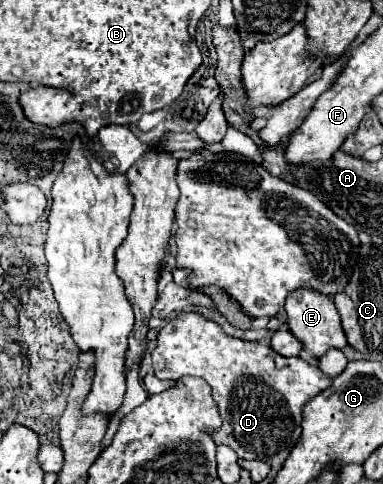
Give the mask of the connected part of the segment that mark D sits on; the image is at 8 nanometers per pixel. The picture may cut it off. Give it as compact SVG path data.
M181 313L173 321L169 321L157 335L157 347L151 351L153 371L159 379L181 379L185 375L203 377L209 387L215 403L219 405L219 413L223 425L217 433L213 433L213 441L217 445L229 445L241 459L259 459L269 465L283 463L295 441L301 435L301 409L303 405L319 395L323 389L331 385L331 377L319 371L315 365L309 365L301 357L281 357L269 345L257 341L243 341L229 337L221 331L213 321L203 319L199 313Z

